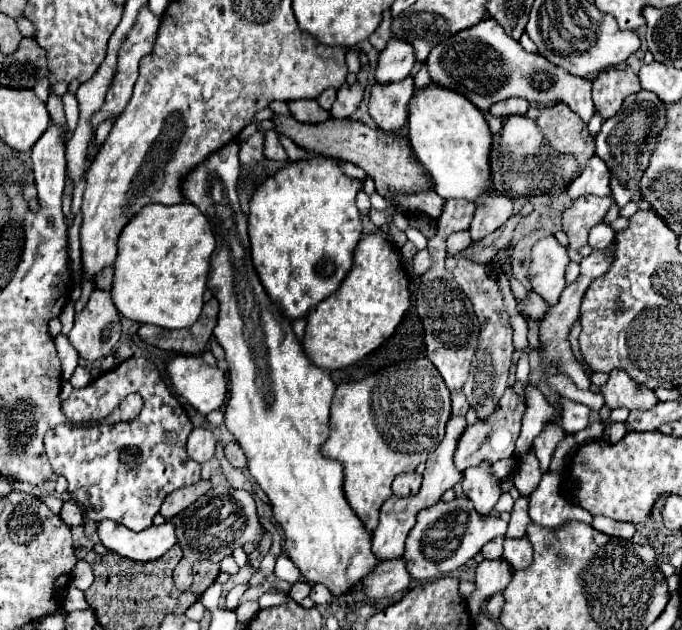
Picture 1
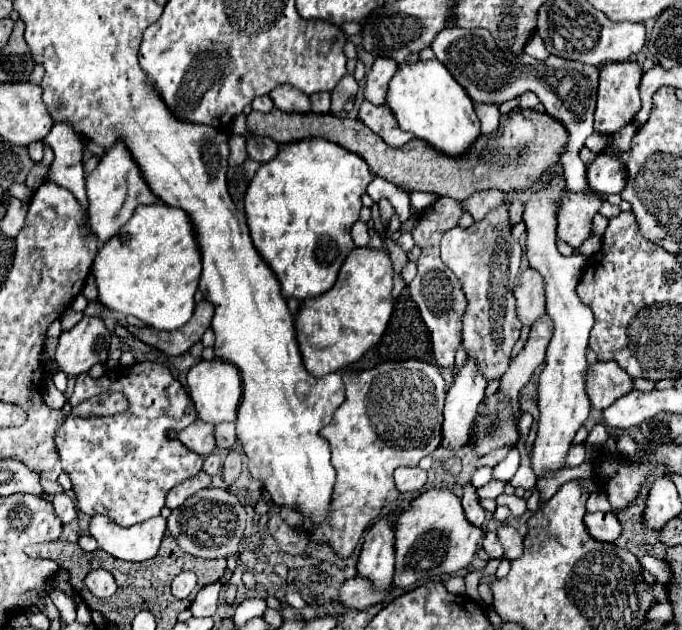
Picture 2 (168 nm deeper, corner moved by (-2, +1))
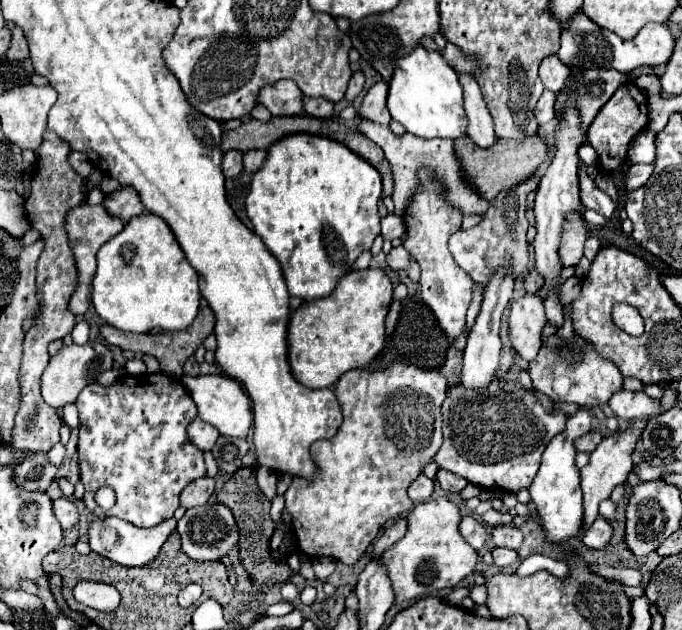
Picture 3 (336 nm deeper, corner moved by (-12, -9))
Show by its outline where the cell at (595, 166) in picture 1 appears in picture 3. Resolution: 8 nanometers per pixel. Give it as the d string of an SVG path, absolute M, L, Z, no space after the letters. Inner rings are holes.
M634 164L630 166L626 178L624 178L624 192L632 192L632 190L638 190L640 186L644 186L644 182L650 178L652 174L652 164Z

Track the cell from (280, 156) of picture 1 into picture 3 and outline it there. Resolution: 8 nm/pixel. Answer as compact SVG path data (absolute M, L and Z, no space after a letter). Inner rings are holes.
M250 150L244 154L244 170L246 172L256 172L264 164L268 152L266 150Z

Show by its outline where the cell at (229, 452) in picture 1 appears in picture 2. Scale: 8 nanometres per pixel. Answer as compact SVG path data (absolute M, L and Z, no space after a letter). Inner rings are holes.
M230 450L230 454L224 460L224 466L222 466L222 480L228 486L232 486L236 482L236 478L240 476L240 472L242 472L242 458L236 450Z

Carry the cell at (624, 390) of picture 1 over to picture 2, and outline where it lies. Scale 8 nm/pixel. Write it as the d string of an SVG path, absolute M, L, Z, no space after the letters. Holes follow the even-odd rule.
M596 362L586 372L586 394L594 408L604 410L632 390L632 378L616 362Z

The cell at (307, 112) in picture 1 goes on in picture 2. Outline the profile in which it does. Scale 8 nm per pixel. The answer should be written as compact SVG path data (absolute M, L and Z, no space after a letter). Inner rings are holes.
M280 84L274 92L268 94L274 100L274 106L282 112L310 112L310 98L290 84Z

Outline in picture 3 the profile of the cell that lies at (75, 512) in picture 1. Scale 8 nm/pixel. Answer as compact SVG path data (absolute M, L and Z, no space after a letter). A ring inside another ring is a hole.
M68 498L54 500L54 514L56 514L56 518L58 518L58 522L60 522L60 526L64 530L68 530L68 528L78 524L78 508Z

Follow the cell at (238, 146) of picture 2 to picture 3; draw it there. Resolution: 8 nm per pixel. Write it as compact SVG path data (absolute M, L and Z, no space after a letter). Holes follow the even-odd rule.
M228 150L228 152L226 152L224 162L222 162L222 170L224 170L224 174L226 174L228 178L238 176L238 174L242 172L242 168L244 168L242 158L244 158L244 152L240 152L240 150Z

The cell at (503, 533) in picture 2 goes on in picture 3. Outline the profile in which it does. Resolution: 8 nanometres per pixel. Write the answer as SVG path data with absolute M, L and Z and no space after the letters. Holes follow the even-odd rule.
M496 526L492 530L492 540L494 546L502 546L502 548L510 548L510 550L520 550L524 536L516 526Z

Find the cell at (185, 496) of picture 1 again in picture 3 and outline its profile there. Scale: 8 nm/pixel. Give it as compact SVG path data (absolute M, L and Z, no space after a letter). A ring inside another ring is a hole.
M200 478L196 482L190 482L180 494L180 506L182 508L204 506L212 492L214 492L214 478Z

